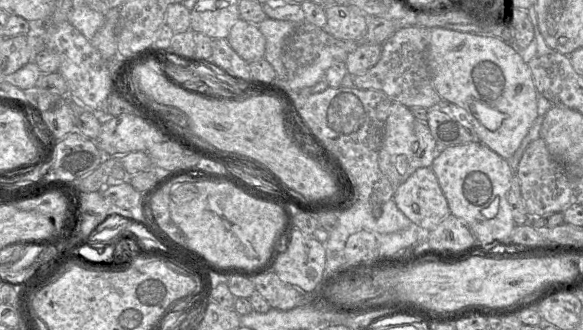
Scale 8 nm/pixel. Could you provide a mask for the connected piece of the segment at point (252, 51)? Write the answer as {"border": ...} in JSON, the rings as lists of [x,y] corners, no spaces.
{"border":[[[241,18],[230,28],[227,41],[247,62],[259,60],[265,55],[266,42],[259,27]]]}

